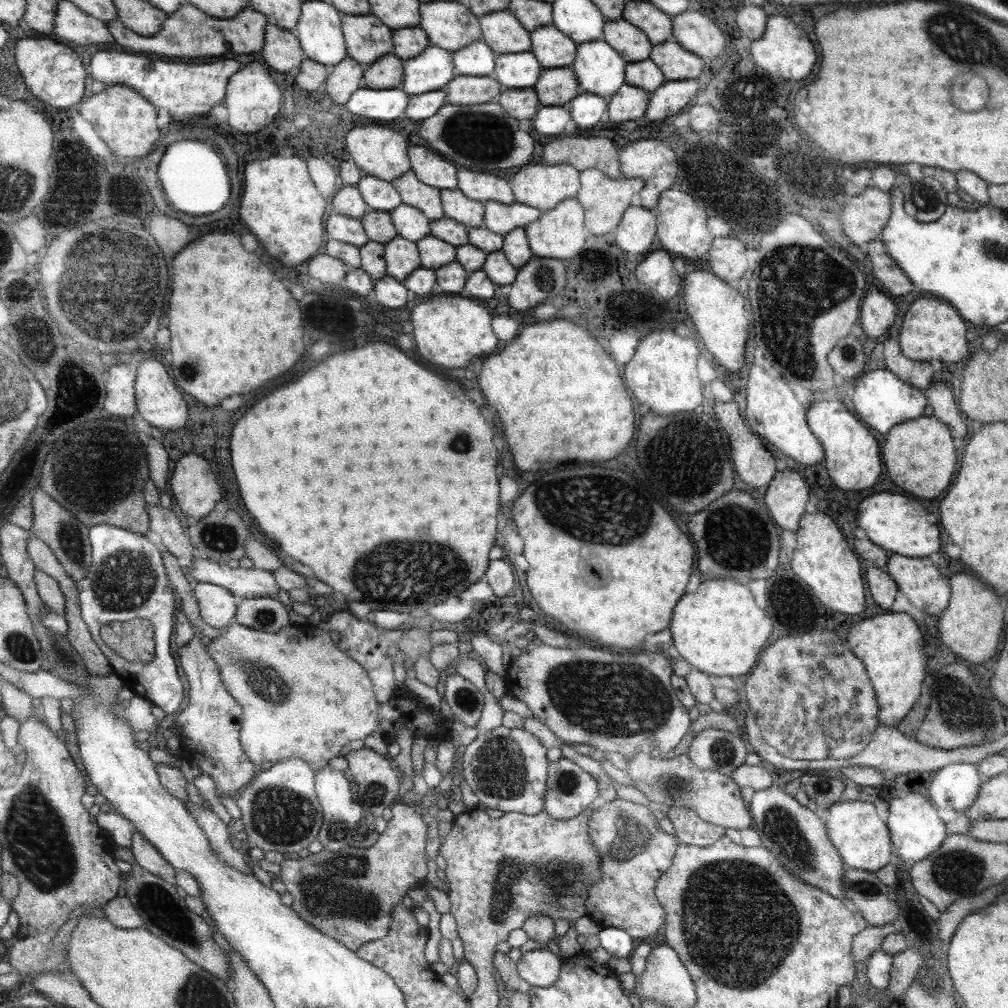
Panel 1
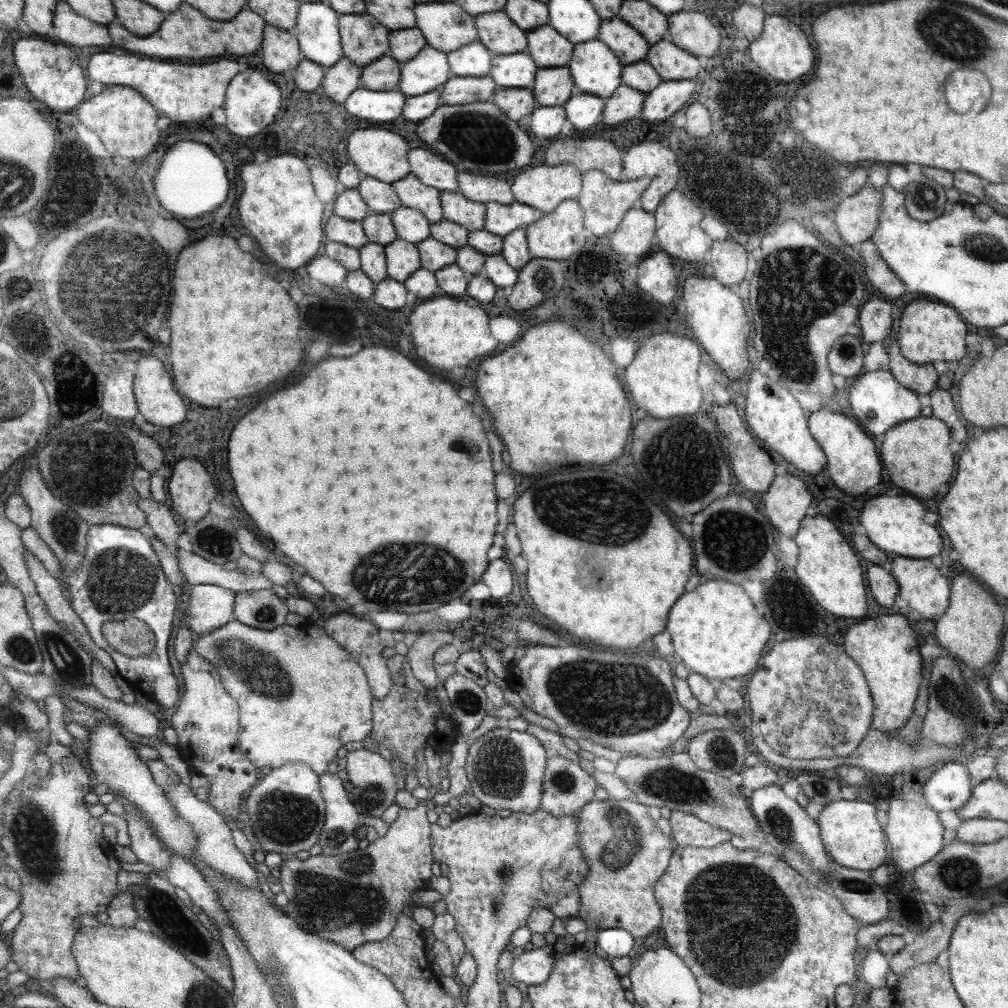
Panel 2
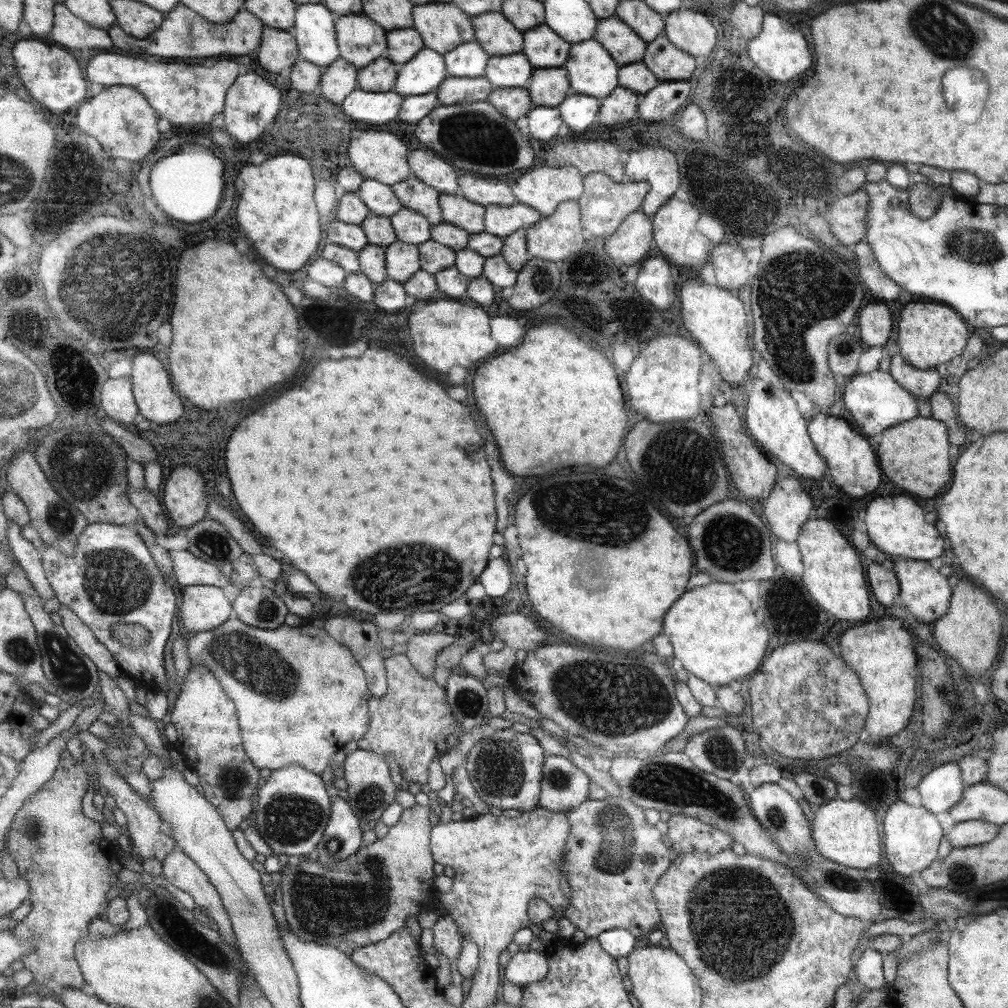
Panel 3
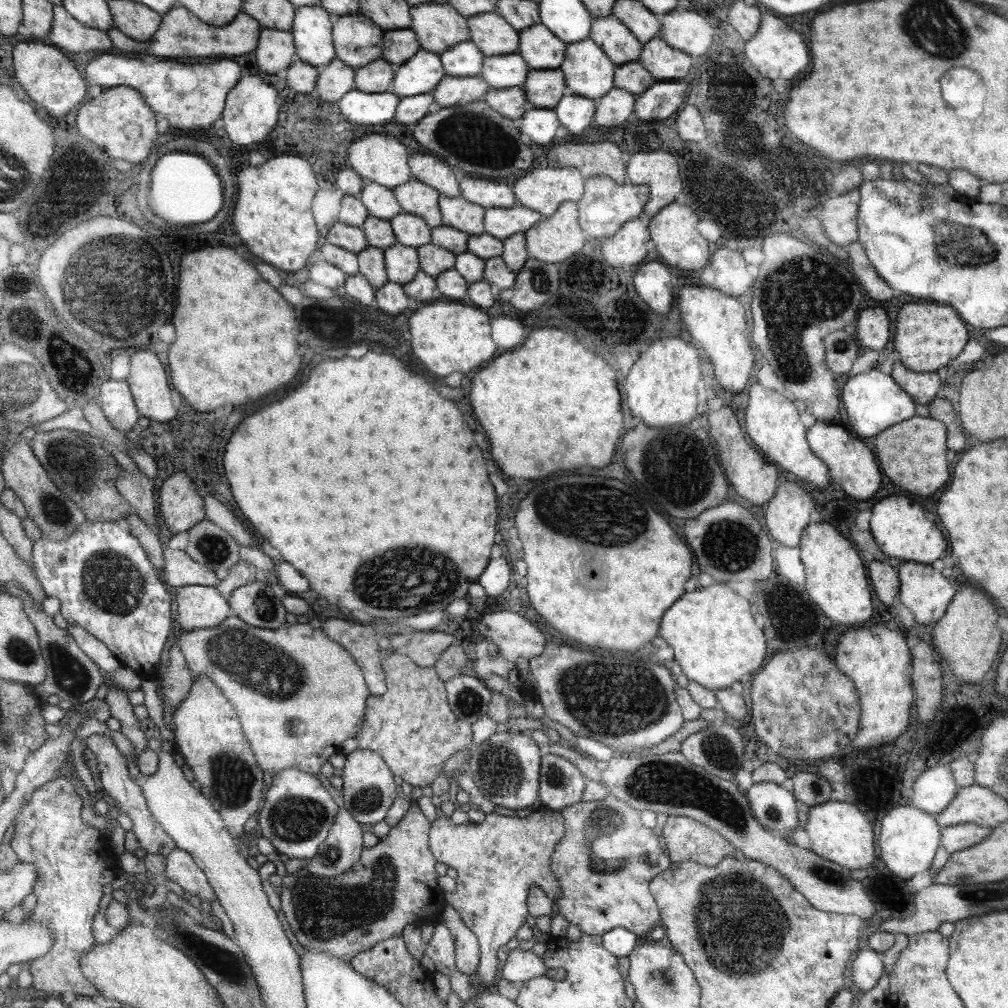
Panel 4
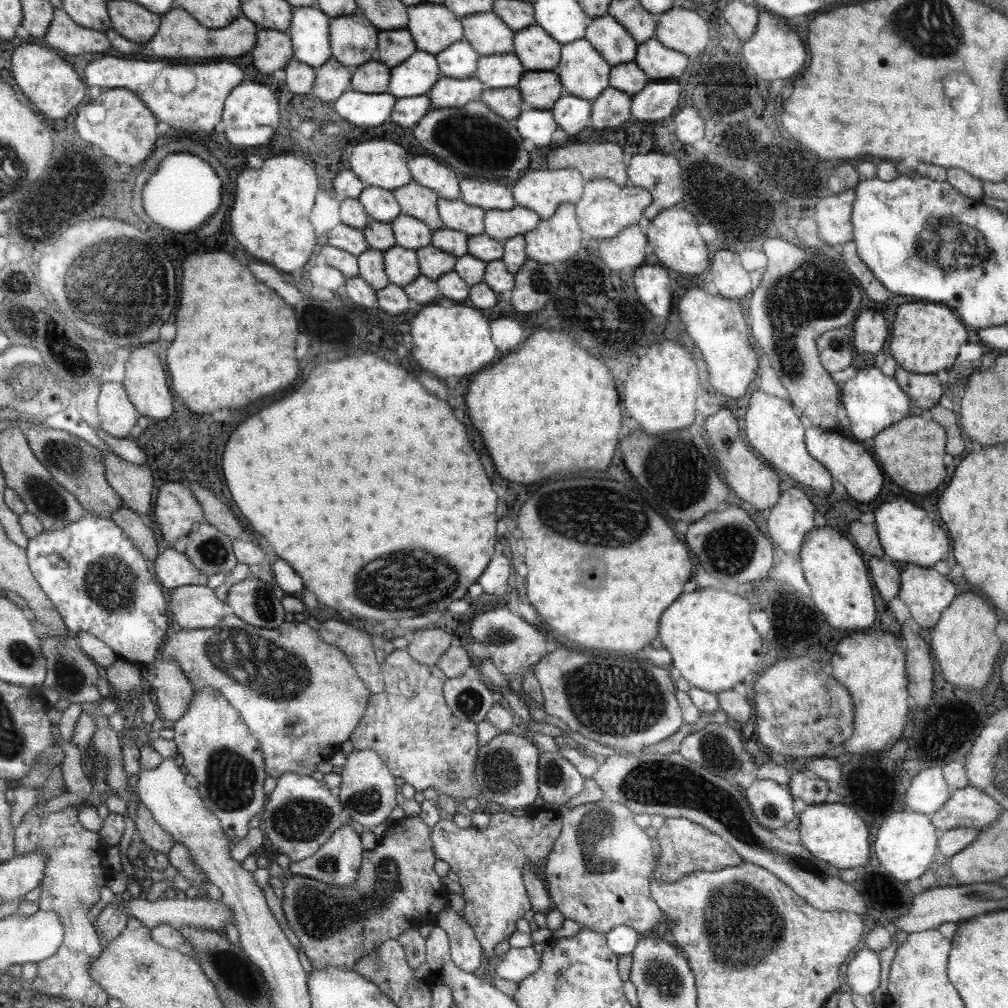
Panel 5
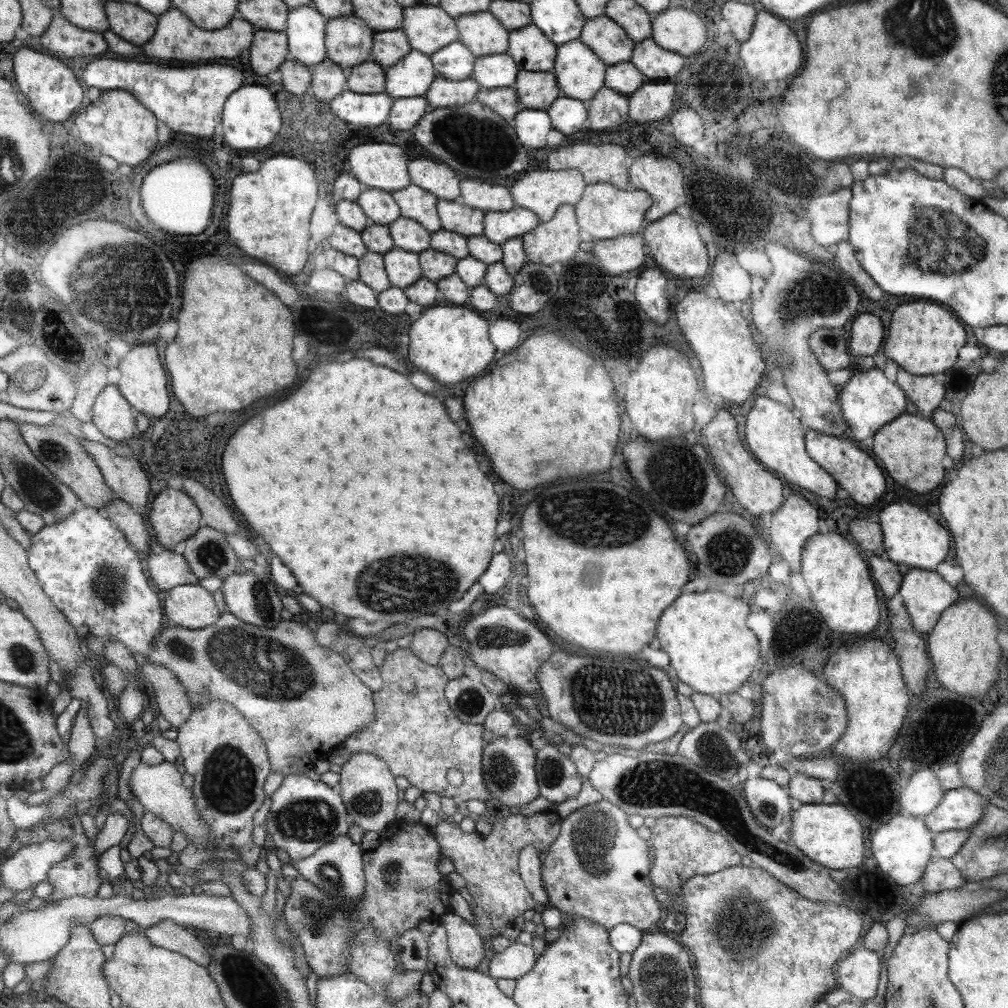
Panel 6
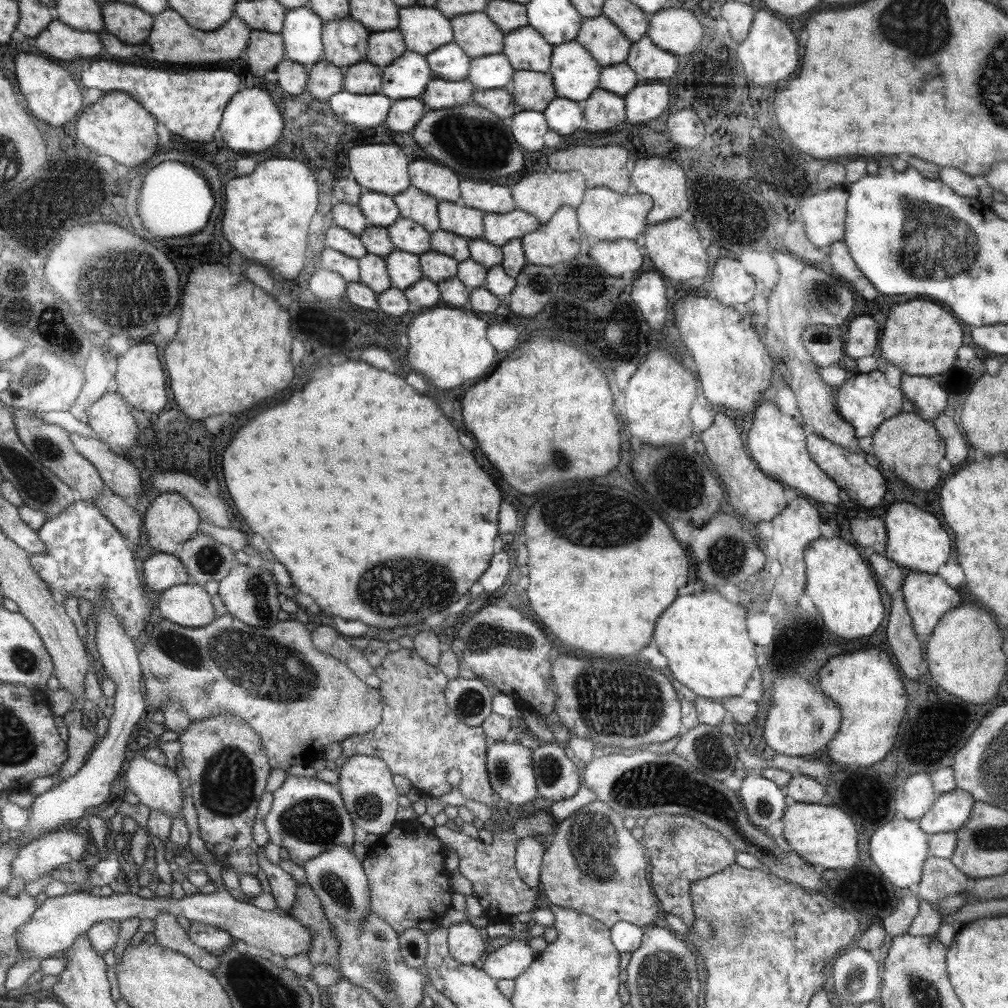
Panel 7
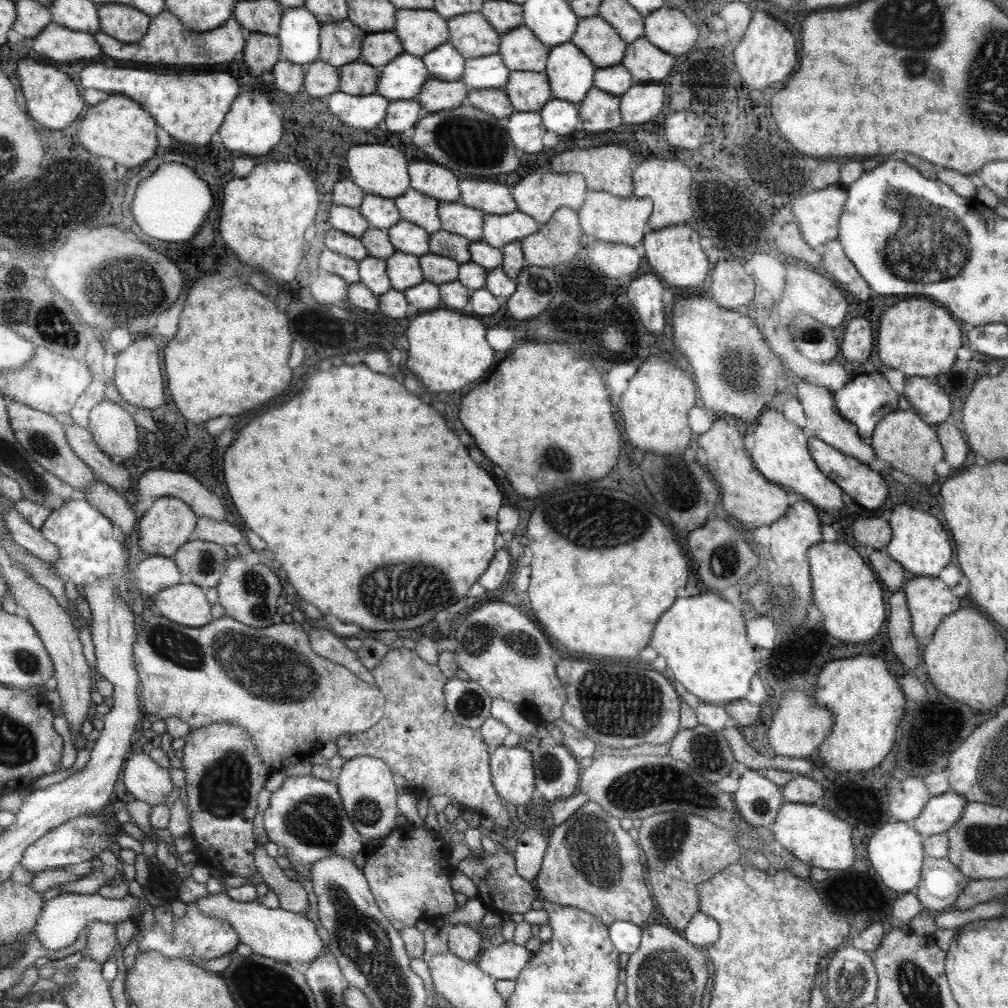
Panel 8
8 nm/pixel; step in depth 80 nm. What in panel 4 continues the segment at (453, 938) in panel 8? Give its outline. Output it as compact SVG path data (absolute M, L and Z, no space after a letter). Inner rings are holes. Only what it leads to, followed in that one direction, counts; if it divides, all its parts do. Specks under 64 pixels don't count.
M445 906L437 916L439 923L445 923L453 935L456 969L465 975L475 973L479 954L476 937L464 926L451 906Z

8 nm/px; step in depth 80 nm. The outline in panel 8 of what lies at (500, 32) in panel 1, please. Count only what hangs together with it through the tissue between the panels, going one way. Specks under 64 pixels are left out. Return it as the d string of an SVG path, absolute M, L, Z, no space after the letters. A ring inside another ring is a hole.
M467 13L459 16L454 16L447 21L447 26L450 31L448 42L454 45L457 51L466 59L487 56L498 52L501 46L501 35L491 28L486 17L481 16L481 13Z

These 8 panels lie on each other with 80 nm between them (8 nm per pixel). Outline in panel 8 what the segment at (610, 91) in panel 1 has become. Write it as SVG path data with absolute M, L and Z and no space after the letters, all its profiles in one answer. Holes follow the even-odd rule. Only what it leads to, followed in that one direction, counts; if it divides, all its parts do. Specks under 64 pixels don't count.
M571 41L550 47L546 70L553 98L577 105L594 86L597 66Z

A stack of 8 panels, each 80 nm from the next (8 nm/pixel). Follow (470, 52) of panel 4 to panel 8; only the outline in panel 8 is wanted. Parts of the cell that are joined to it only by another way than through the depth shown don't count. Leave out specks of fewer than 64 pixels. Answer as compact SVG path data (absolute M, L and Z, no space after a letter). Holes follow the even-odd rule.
M449 42L427 52L422 56L422 61L430 71L431 78L442 81L461 80L466 64L466 58Z

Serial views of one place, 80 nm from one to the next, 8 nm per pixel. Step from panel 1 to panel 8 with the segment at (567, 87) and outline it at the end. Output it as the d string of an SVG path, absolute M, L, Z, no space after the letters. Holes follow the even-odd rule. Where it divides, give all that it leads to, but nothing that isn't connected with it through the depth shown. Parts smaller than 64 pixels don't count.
M510 71L509 82L503 90L517 112L539 112L553 98L543 72Z

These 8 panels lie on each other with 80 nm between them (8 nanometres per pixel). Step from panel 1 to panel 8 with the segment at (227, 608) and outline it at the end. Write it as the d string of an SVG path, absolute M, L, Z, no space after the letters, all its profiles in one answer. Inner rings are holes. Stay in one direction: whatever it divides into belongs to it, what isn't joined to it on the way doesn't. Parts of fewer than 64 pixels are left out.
M182 582L158 592L154 604L163 617L187 627L202 628L214 620L206 589L193 583Z

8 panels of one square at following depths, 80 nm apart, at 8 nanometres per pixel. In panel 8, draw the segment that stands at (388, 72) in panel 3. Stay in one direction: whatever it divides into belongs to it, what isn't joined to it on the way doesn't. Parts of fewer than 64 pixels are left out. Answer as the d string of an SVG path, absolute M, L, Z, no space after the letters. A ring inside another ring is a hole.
M360 60L345 64L339 73L340 91L351 96L363 96L373 94L377 82L377 72L371 65Z

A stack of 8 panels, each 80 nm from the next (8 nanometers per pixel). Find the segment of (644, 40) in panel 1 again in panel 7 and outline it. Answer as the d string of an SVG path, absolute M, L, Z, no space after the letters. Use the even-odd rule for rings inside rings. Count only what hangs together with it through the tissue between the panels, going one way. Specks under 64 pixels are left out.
M602 14L595 18L582 17L575 41L589 51L602 67L625 63L633 45L631 40Z

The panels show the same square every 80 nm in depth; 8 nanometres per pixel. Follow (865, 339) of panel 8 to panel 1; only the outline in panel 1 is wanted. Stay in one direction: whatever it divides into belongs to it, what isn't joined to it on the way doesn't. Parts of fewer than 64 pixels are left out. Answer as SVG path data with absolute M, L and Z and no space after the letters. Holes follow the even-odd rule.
M869 288L863 297L860 324L864 338L877 338L887 332L895 318L895 306L891 297L880 288Z

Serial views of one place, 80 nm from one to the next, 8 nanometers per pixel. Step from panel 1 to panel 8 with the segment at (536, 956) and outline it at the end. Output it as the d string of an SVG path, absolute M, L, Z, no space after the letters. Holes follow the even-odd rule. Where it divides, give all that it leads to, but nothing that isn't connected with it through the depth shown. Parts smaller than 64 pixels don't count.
M505 941L496 947L481 951L477 966L497 980L515 980L529 962L531 953L525 947Z

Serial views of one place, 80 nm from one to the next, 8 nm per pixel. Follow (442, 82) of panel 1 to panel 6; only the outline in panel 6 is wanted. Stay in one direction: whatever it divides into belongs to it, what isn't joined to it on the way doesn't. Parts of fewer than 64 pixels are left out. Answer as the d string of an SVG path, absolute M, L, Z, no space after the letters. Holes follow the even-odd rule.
M411 49L395 65L387 66L385 92L395 98L424 96L436 78L430 56Z

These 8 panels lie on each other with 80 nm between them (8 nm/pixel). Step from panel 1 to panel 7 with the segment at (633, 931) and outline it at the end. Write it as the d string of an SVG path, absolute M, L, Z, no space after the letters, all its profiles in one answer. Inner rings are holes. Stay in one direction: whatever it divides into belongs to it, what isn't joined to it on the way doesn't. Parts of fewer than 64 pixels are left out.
M595 799L574 811L557 824L553 836L545 841L545 850L540 864L540 890L542 896L559 908L571 909L591 916L611 928L619 921L645 928L657 914L657 900L647 884L647 852L623 826L619 812Z

